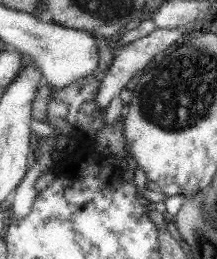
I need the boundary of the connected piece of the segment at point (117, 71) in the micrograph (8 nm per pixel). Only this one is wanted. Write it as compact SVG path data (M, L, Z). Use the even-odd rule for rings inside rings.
M190 21L182 27L175 28L171 33L165 33L163 29L156 28L145 37L123 45L113 55L103 82L98 86L96 101L100 114L103 114L110 100L118 96L118 92L125 88L126 82L138 70L143 70L144 66L158 52L162 52L165 48L172 48L172 44L176 44L176 38L190 30L193 24L194 21Z

